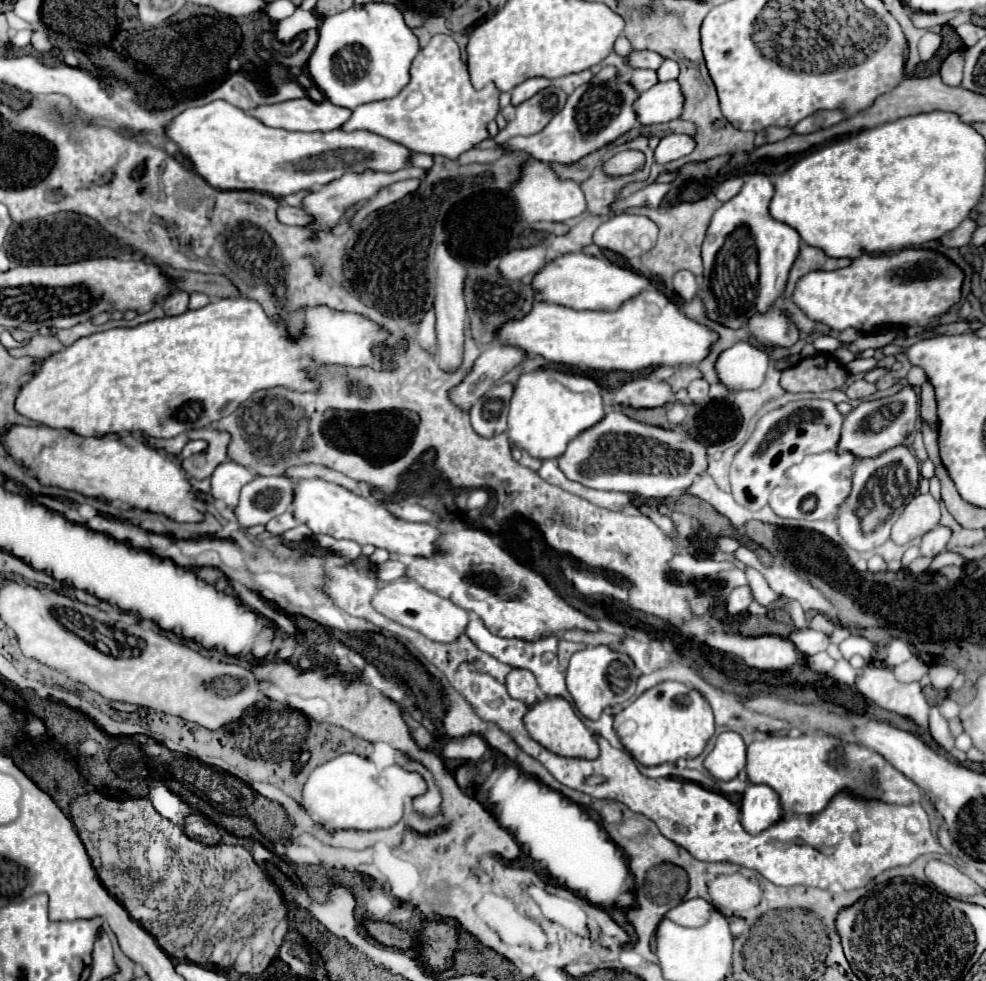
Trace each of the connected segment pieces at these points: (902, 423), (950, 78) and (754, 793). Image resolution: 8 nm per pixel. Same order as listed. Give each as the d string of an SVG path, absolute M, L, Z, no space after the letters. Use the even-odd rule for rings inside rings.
M912 385L902 387L892 397L874 399L874 401L862 401L844 419L838 451L850 451L858 459L880 455L882 451L900 445L904 441L904 437L914 431L916 419L918 419L918 395L916 395Z
M952 53L952 55L944 61L940 73L942 73L942 79L944 79L946 85L958 87L958 85L962 83L962 65L964 65L964 55L962 55L962 53Z
M748 785L740 805L740 821L748 833L760 833L780 819L780 801L768 785Z

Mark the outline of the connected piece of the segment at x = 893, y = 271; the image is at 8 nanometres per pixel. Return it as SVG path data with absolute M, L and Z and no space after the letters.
M902 249L898 253L884 253L884 255L870 255L862 253L860 257L852 259L852 263L844 269L834 271L814 271L806 273L798 279L798 285L792 293L792 303L798 305L808 319L816 323L824 323L834 331L844 331L848 327L858 329L860 333L878 333L886 327L926 327L932 321L940 319L960 301L964 283L964 273L958 265L946 259L940 253L930 249Z

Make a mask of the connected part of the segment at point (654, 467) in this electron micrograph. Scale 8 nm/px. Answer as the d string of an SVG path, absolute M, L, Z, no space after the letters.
M612 409L606 417L580 433L558 459L558 467L572 481L600 491L624 491L640 497L678 497L708 467L706 449L686 429L662 429L626 417Z

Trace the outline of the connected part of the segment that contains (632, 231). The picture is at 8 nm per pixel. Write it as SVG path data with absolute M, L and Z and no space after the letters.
M616 215L602 223L594 233L594 243L626 259L640 257L654 247L658 227L644 215Z

